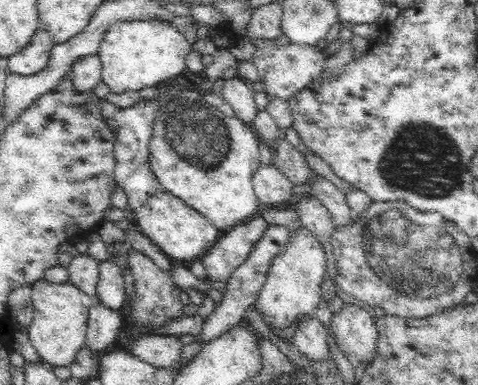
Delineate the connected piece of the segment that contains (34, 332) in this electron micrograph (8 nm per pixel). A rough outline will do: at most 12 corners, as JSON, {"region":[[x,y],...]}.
{"region":[[71,282],[32,284],[28,334],[45,365],[70,366],[96,302]]}

